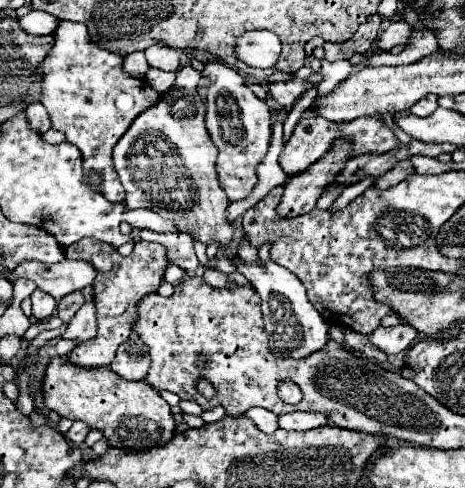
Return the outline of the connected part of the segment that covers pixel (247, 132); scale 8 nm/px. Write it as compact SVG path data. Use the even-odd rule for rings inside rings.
M206 61L202 79L198 83L198 93L206 105L206 125L214 139L214 145L220 149L216 171L230 201L242 201L254 189L258 175L256 167L264 159L270 147L272 135L272 115L266 101L258 99L252 89L246 85L244 75L230 69L222 61Z

